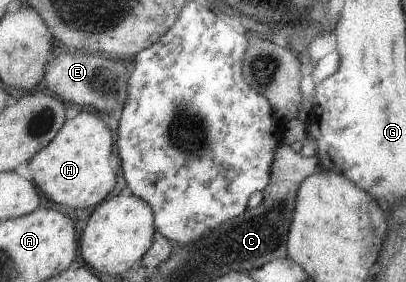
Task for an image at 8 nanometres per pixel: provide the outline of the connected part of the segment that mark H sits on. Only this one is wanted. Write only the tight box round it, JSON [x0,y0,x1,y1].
[29,108,119,209]

